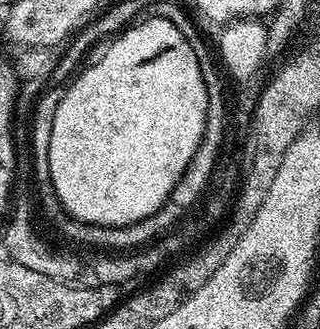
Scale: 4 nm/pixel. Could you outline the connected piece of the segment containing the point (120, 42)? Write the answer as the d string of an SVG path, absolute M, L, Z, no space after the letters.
M160 17L160 19L147 19L144 23L141 22L136 22L122 33L115 35L106 44L107 52L92 67L84 66L70 80L69 86L61 97L61 105L57 105L55 110L53 133L49 133L49 173L53 177L53 189L59 198L59 206L71 218L80 219L83 223L97 227L128 227L131 223L139 223L142 219L148 219L150 215L161 210L163 204L170 200L171 190L185 173L189 161L193 161L193 153L197 153L197 145L201 145L205 133L207 90L199 58L197 53L193 53L193 45L185 41L181 29L177 29L177 25L169 18Z

